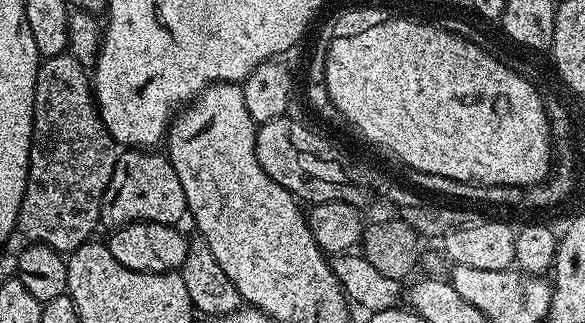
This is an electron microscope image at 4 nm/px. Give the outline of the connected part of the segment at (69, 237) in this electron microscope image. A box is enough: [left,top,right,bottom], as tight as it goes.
[16,53,117,253]

